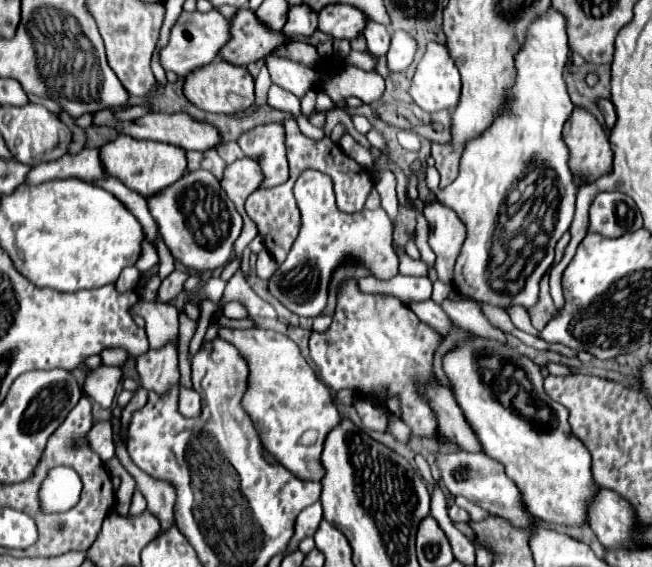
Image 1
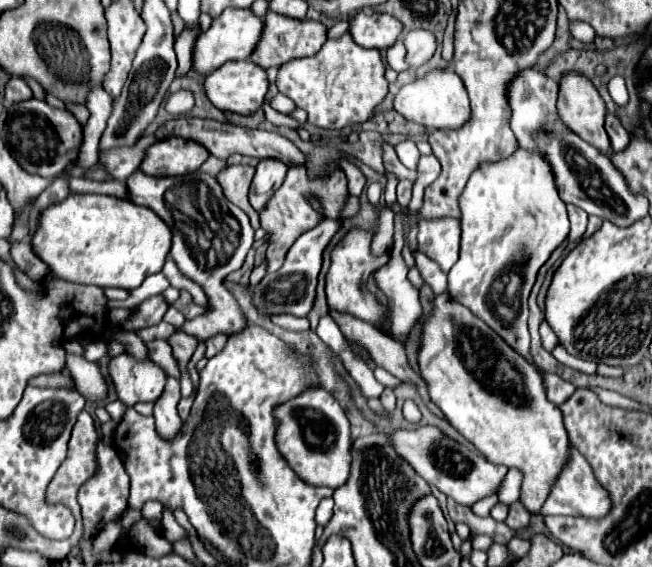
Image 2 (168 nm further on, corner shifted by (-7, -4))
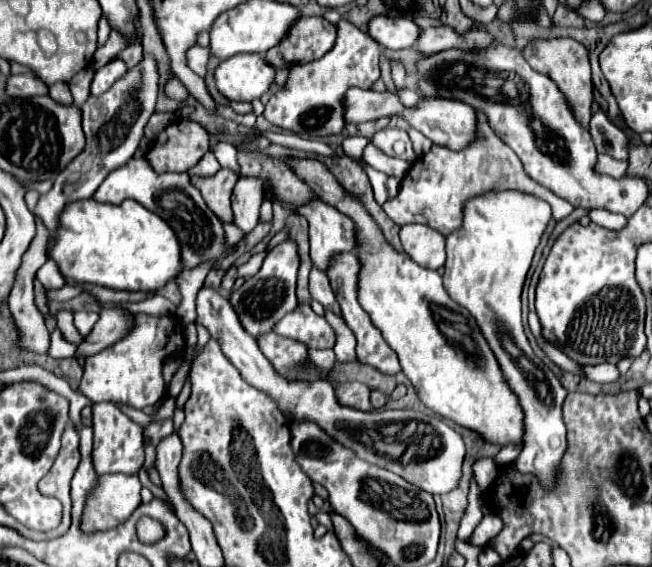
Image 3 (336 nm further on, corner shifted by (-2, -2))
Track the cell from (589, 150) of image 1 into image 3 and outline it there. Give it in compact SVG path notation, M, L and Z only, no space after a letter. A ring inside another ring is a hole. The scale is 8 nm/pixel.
M559 38L559 40L539 40L531 46L525 48L523 52L525 60L533 66L533 70L547 74L561 94L565 96L569 108L573 110L575 118L583 128L589 130L589 120L591 120L591 106L593 106L593 82L591 82L591 68L589 68L589 54L583 44L579 44L573 38Z

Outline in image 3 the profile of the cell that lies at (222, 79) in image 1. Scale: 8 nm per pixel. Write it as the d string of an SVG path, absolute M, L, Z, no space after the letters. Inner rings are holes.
M237 54L223 60L215 70L215 84L229 102L253 102L273 82L273 68L259 54Z

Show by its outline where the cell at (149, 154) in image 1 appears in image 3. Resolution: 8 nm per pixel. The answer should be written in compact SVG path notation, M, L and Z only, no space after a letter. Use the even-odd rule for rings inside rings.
M181 118L169 124L147 152L147 162L155 172L187 172L209 152L207 130L189 120Z

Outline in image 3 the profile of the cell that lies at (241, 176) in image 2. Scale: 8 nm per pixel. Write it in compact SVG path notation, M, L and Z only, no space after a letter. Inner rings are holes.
M221 168L213 176L195 176L195 186L199 186L203 198L207 204L211 204L211 210L223 218L223 222L233 222L233 210L231 210L231 194L233 186L239 180L239 174L231 168Z

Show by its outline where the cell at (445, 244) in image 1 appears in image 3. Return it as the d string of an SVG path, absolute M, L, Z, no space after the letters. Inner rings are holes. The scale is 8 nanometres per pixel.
M405 224L399 232L403 250L423 268L437 270L445 264L445 236L425 224Z

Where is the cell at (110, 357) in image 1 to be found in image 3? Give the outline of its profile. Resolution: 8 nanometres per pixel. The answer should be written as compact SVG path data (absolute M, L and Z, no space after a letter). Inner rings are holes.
M55 328L53 334L51 334L51 350L49 350L49 356L53 358L73 358L77 354L77 344L69 342L63 338L61 330Z

